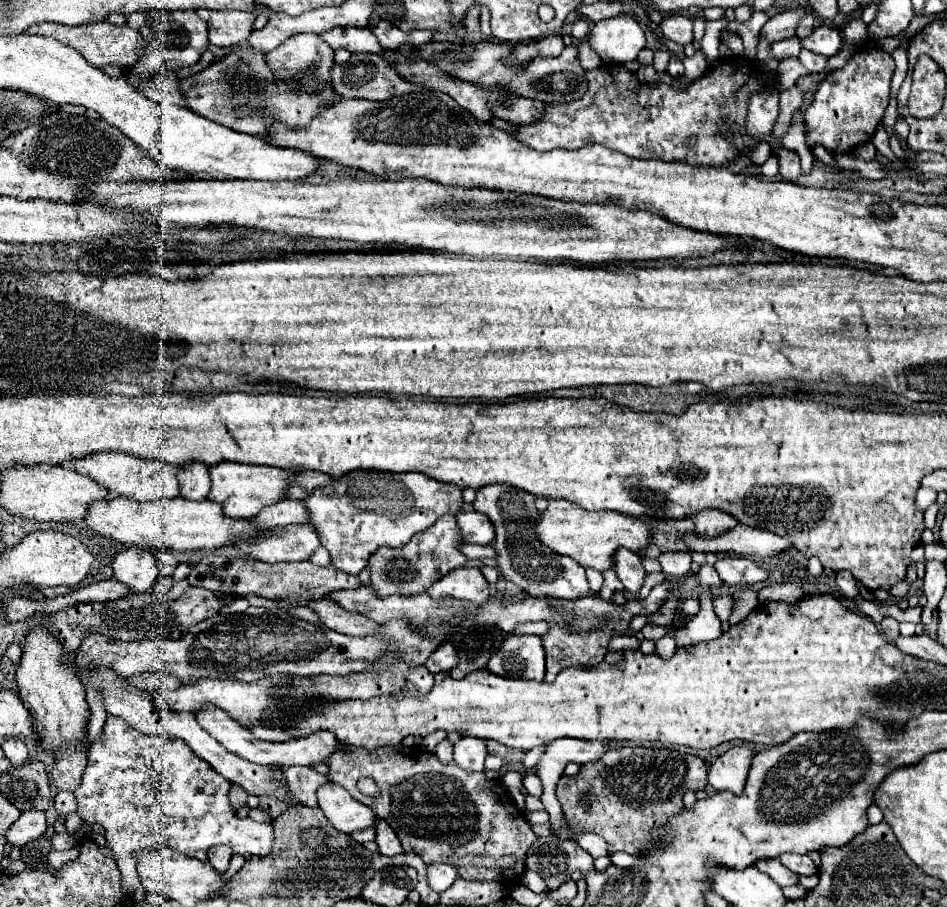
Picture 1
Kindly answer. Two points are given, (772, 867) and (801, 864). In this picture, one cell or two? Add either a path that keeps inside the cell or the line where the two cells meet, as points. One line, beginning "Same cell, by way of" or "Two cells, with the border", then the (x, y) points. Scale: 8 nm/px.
Two cells, with the border (778, 858), (778, 860), (787, 869), (790, 869), (791, 871), (793, 871), (793, 873), (796, 873), (799, 876)

